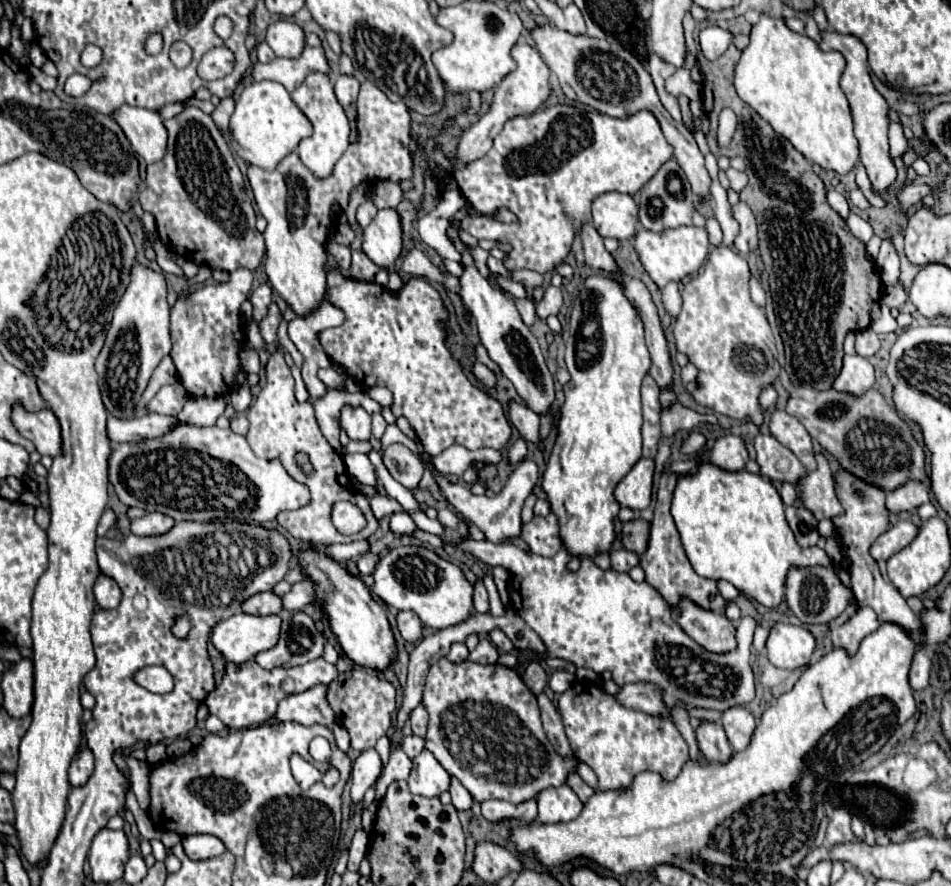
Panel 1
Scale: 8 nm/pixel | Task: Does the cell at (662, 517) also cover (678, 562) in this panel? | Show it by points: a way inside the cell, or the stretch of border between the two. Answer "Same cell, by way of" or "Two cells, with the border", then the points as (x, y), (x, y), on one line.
Same cell, by way of (667, 522), (674, 539)

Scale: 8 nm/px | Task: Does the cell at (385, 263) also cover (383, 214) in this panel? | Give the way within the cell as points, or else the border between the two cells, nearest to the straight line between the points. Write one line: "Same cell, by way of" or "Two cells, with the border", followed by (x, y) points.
Same cell, by way of (387, 239)

